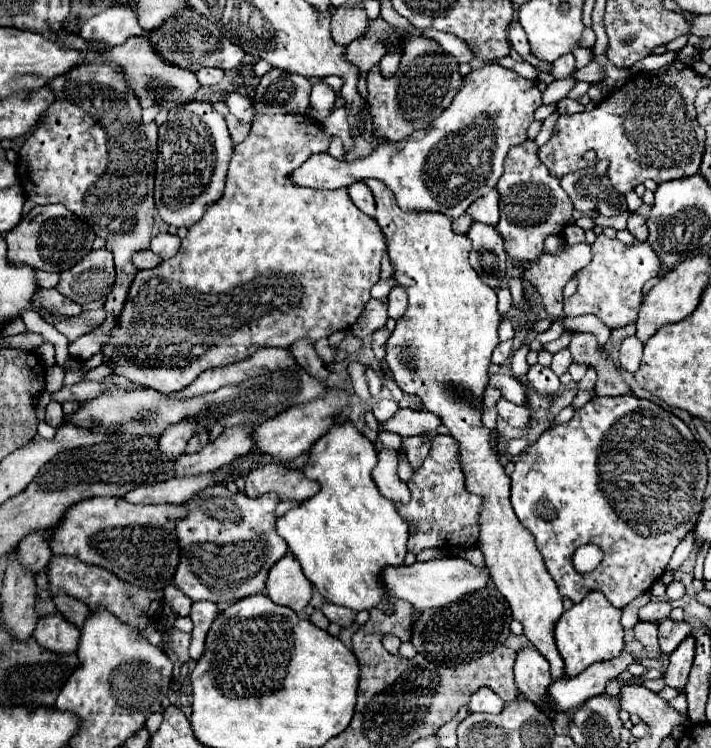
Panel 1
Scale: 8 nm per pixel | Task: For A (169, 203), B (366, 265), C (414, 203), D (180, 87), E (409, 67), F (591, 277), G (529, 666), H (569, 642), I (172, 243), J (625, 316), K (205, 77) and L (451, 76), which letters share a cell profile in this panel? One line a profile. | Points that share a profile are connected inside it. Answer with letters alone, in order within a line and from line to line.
A
B
C
D
E L
F J
G
H
I
K

